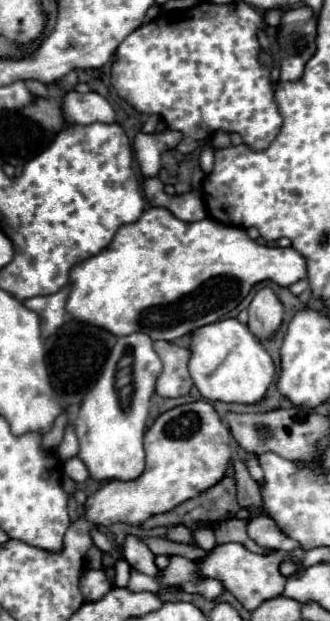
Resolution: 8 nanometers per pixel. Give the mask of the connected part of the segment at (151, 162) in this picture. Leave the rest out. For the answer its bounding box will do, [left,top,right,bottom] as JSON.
[135,129,181,179]

